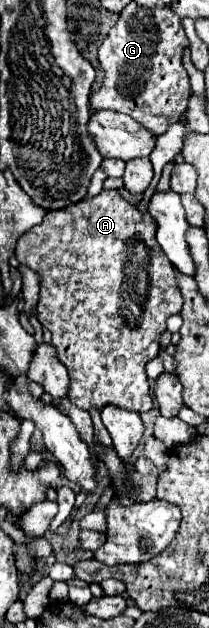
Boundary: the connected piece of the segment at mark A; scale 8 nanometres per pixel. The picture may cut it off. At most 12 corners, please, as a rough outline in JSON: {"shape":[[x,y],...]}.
{"shape":[[116,191],[18,239],[68,399],[146,413],[182,311],[156,221]]}

